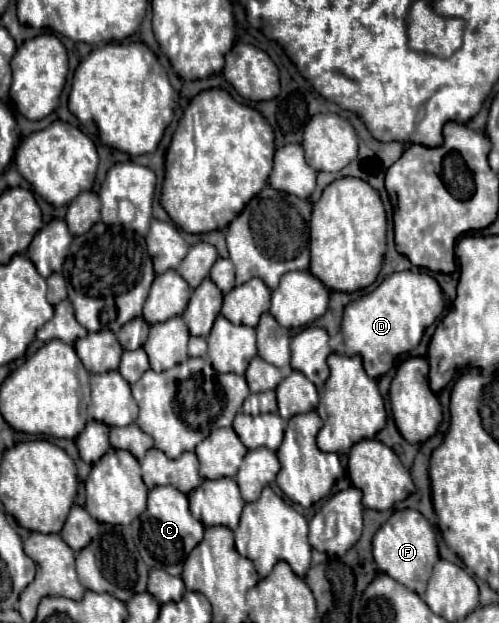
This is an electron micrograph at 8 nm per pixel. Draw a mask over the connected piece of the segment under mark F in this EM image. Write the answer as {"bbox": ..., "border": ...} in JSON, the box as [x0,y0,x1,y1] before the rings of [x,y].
{"bbox":[374,509,440,597],"border":[[[414,509],[394,511],[392,517],[374,535],[374,561],[378,569],[396,579],[398,583],[402,583],[404,587],[416,591],[420,597],[424,597],[430,571],[438,559],[440,557],[434,531],[420,511]]]}

